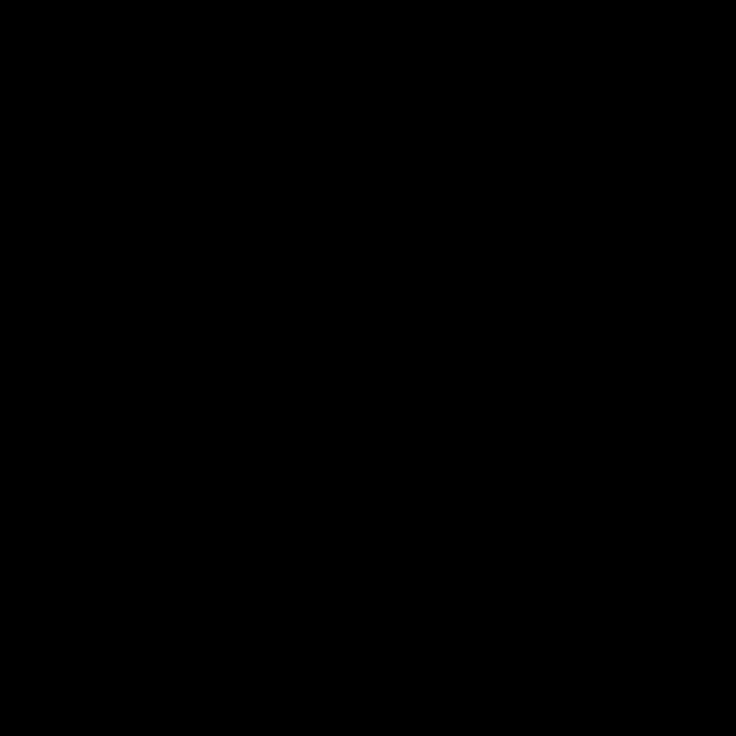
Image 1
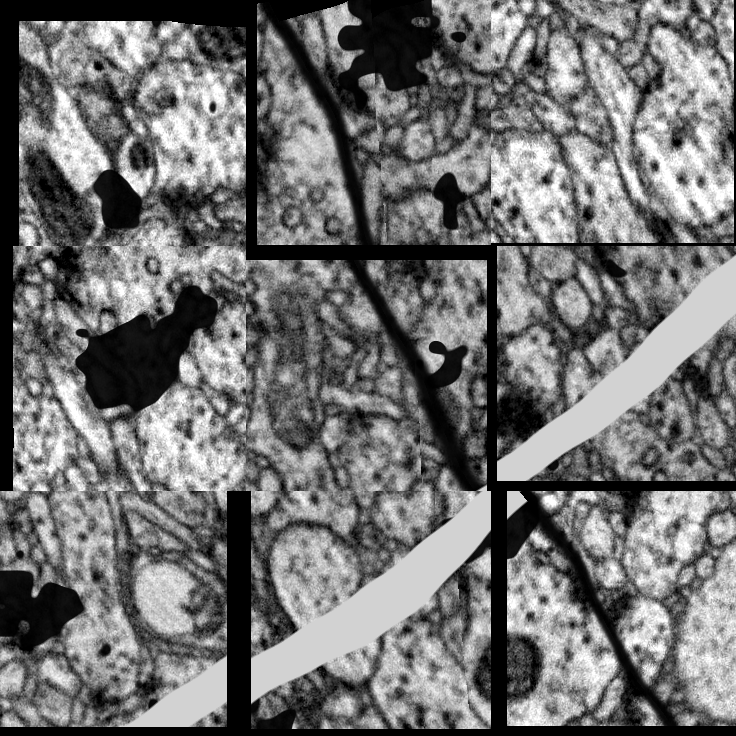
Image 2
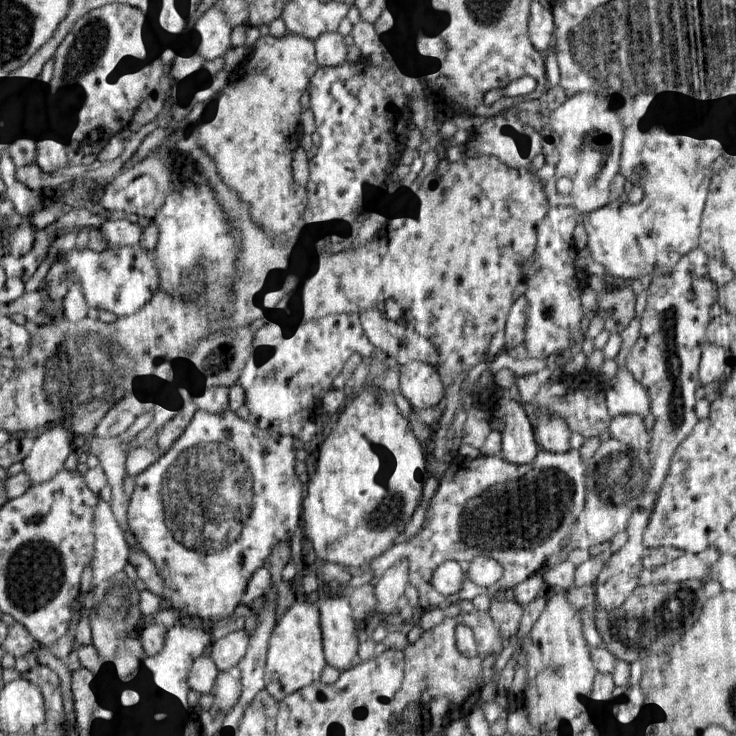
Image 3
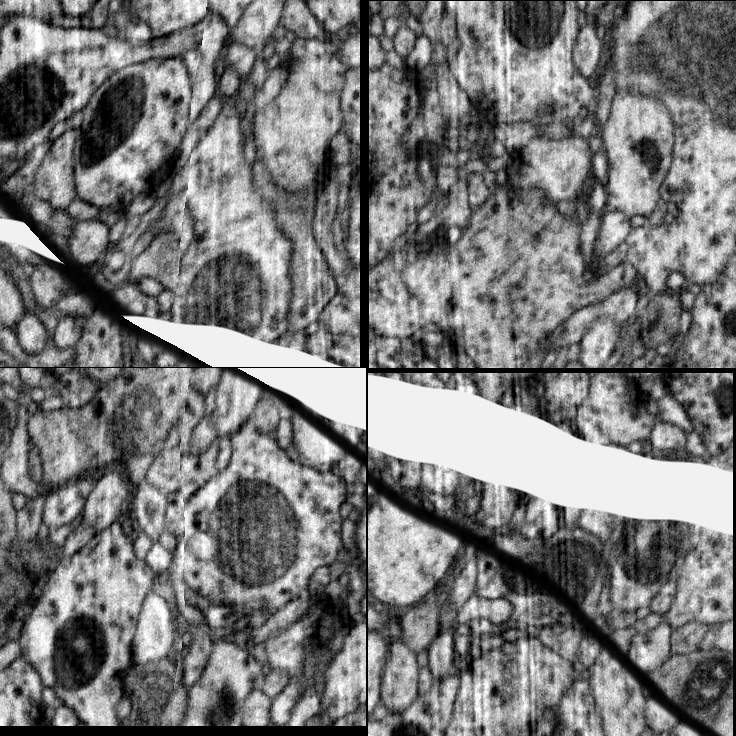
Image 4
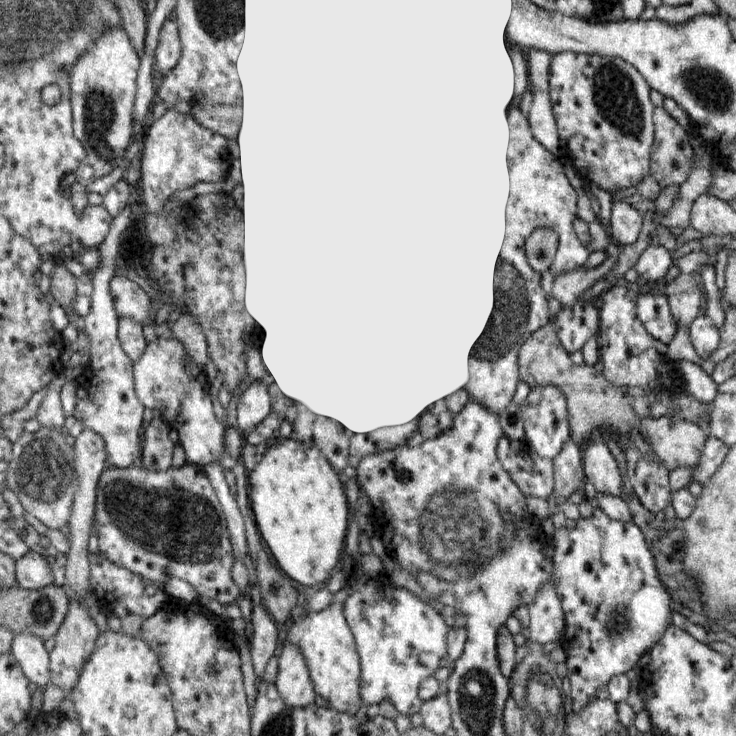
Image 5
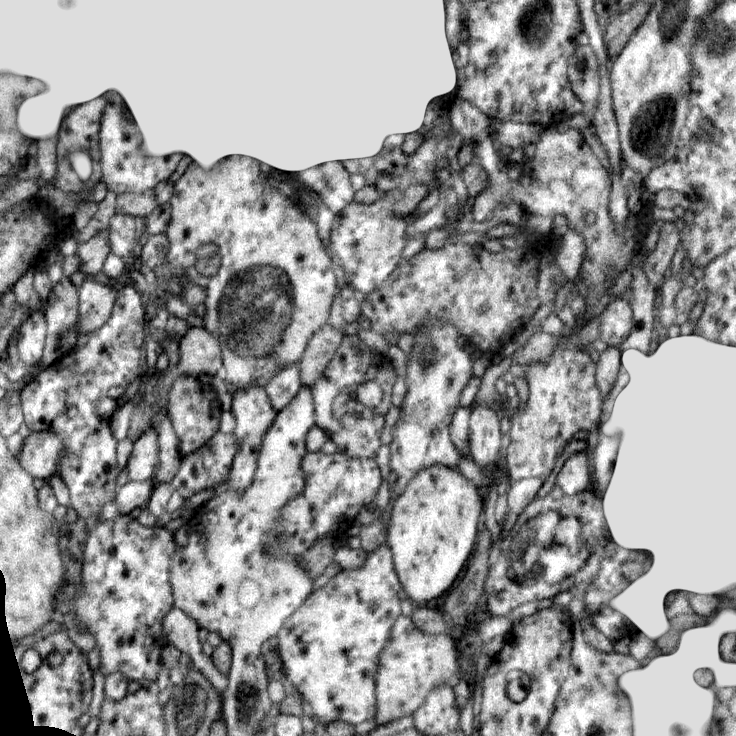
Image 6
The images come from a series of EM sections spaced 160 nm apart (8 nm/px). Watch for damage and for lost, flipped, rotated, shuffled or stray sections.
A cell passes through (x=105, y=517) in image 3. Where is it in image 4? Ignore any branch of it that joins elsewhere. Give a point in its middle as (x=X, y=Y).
(x=153, y=639)

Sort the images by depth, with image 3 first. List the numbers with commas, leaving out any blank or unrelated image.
3, 4, 5, 6, 2

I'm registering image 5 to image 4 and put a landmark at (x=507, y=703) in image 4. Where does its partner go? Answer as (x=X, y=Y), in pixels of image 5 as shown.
(x=199, y=678)

